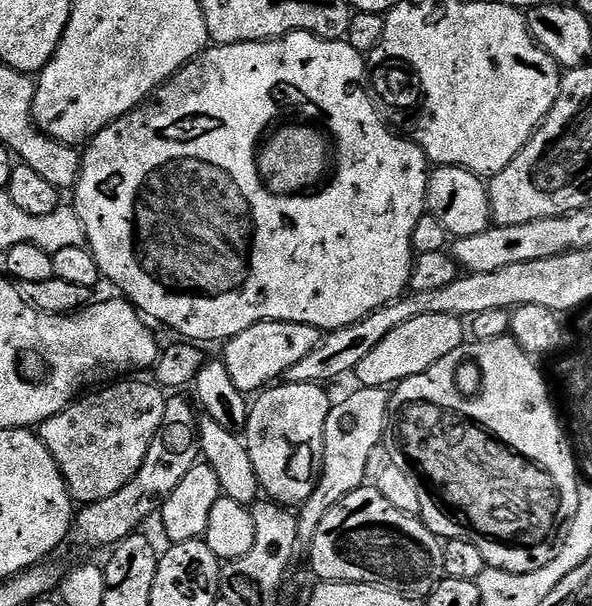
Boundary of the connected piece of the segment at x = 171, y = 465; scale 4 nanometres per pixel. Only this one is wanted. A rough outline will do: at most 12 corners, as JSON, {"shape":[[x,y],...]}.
{"shape":[[166,398],[139,473],[84,504],[70,544],[106,549],[191,473],[202,454],[199,411]]}

